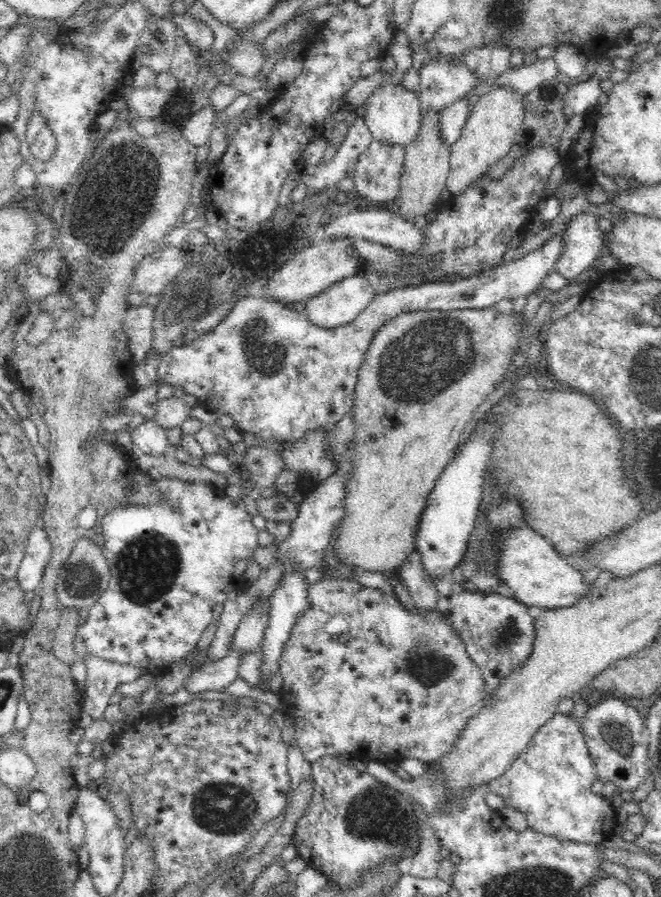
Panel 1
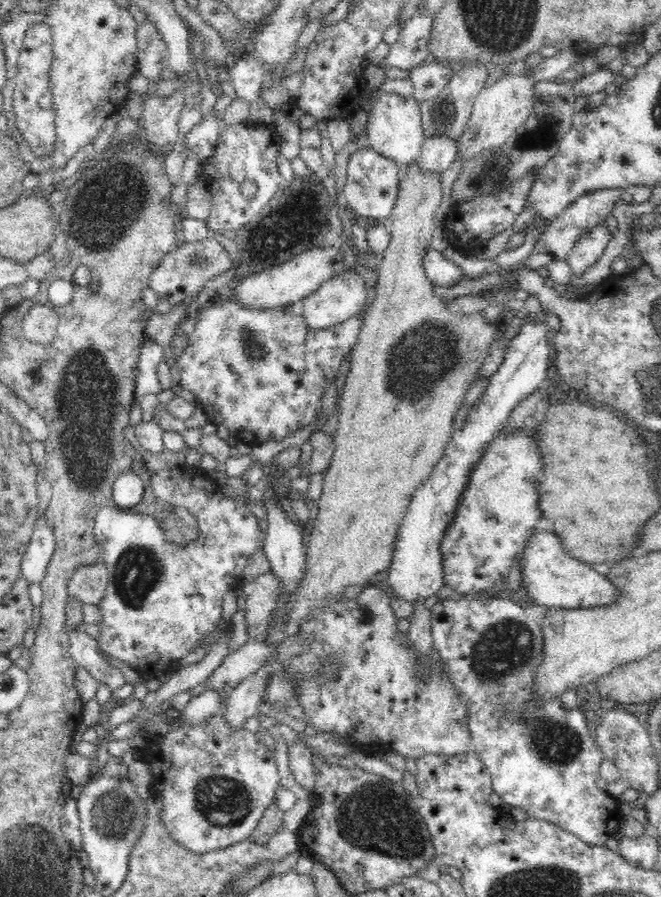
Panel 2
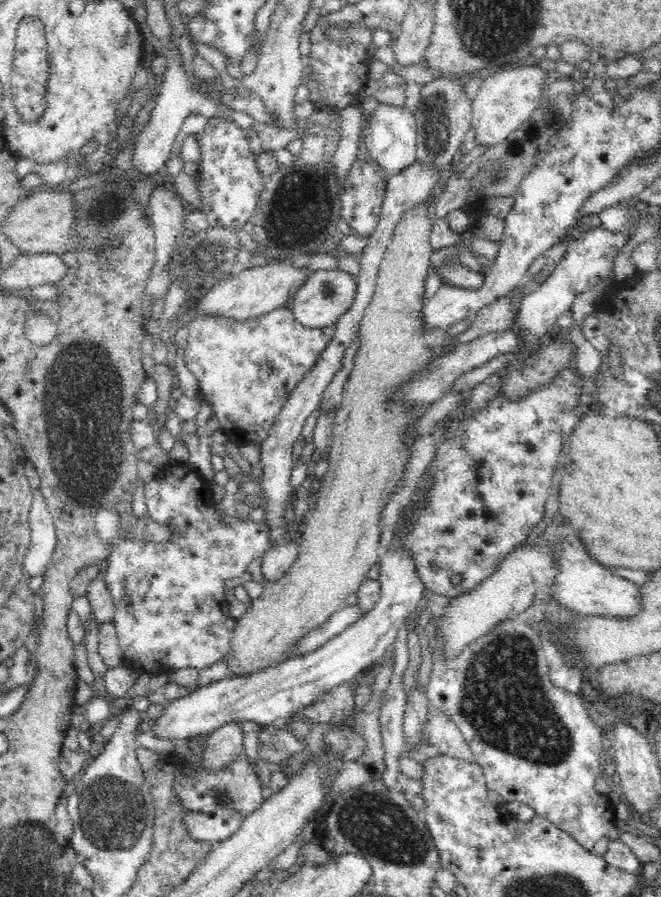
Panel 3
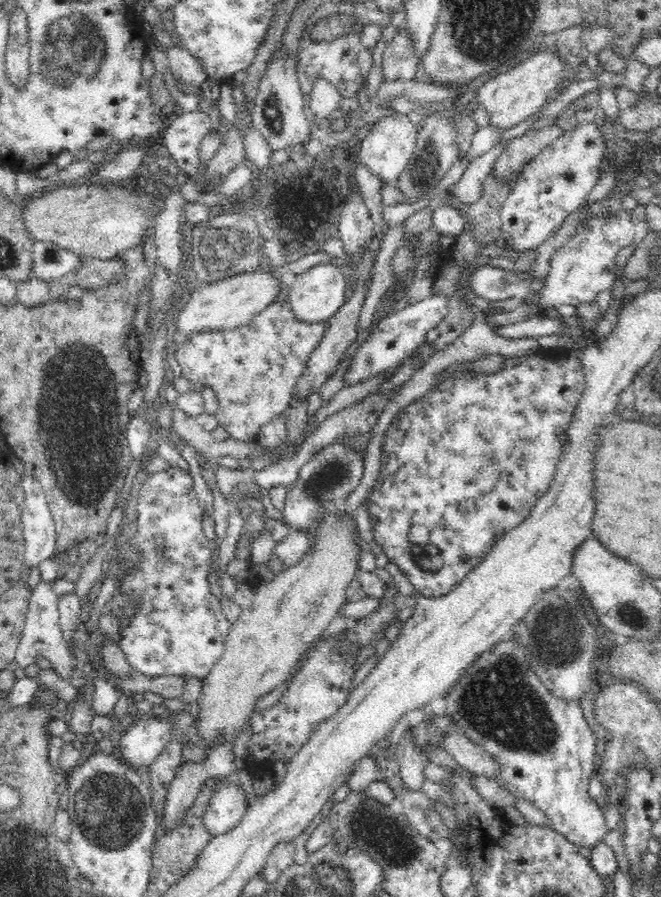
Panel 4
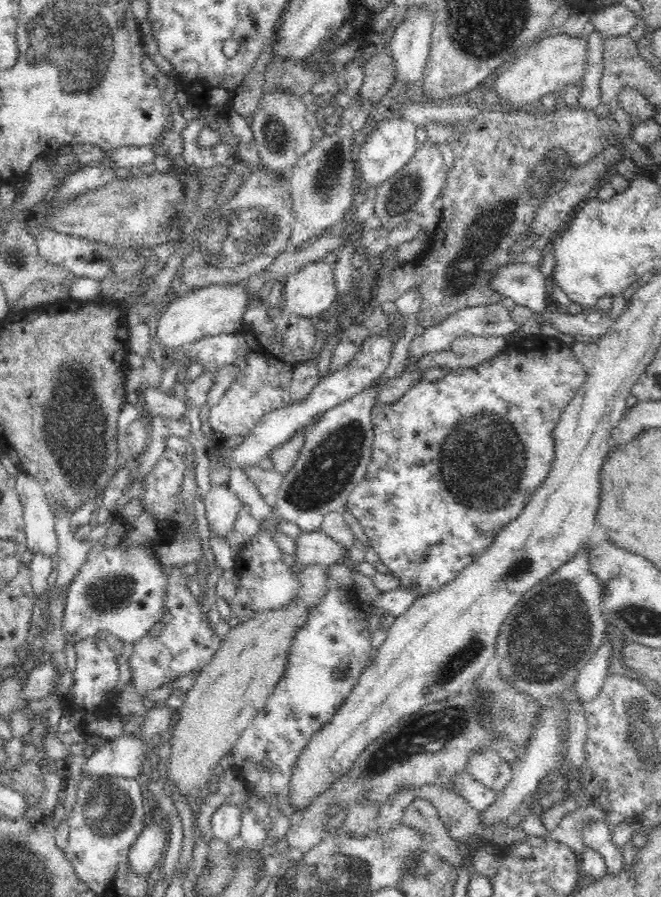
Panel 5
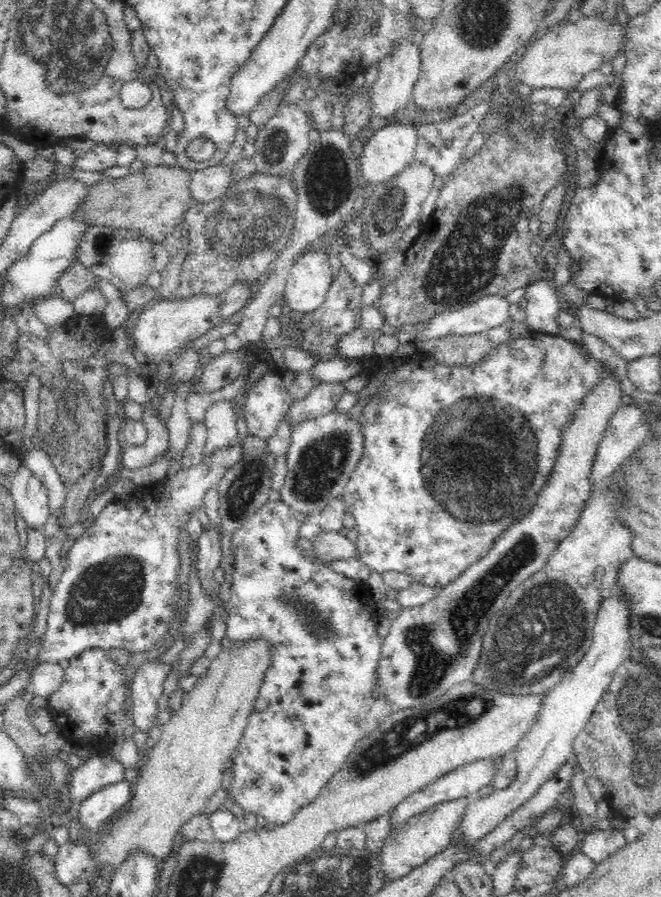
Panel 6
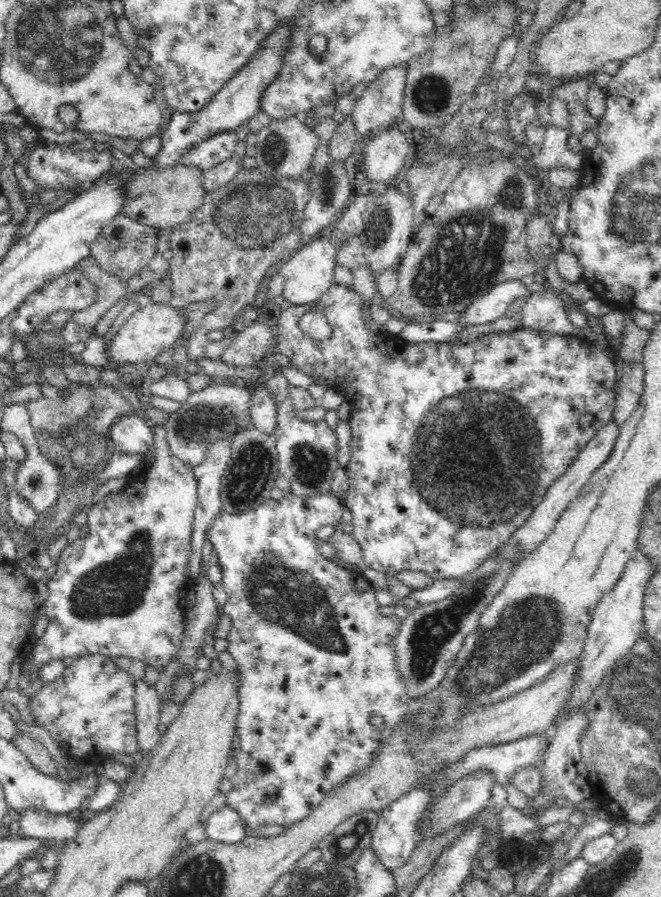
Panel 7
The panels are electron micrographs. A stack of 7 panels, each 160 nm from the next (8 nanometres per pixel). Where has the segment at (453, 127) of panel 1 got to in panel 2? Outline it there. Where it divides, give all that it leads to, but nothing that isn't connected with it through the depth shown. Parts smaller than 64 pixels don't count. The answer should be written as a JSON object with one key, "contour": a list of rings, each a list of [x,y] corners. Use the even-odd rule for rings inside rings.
{"contour":[[[444,135],[426,139],[417,165],[427,174],[444,174],[457,156],[458,142],[456,139],[446,139]]]}

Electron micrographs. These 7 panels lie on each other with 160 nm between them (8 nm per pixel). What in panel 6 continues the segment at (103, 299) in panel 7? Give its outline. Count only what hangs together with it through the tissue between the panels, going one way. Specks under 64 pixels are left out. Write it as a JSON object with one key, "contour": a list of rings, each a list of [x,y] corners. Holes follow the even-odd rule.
{"contour":[[[75,260],[58,278],[55,290],[56,293],[65,296],[68,301],[72,302],[79,294],[96,287],[97,280],[99,278],[90,269]]]}

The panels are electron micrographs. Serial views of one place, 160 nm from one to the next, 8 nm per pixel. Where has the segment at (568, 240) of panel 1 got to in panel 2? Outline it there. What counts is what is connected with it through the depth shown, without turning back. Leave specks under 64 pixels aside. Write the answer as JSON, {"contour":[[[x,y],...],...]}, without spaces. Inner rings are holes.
{"contour":[[[604,224],[594,226],[588,234],[585,234],[565,258],[570,265],[572,276],[582,276],[590,266],[594,266],[604,254],[610,240],[612,233]]]}

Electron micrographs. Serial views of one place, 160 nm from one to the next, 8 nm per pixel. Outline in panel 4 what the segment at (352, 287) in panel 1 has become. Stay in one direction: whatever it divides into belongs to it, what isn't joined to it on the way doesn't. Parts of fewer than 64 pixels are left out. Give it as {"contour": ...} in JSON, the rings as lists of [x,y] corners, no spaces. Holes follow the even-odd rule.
{"contour":[[[320,263],[297,274],[294,286],[287,290],[285,297],[295,317],[307,323],[325,322],[332,318],[344,304],[346,296],[346,280],[342,274],[343,269],[331,263]]]}

